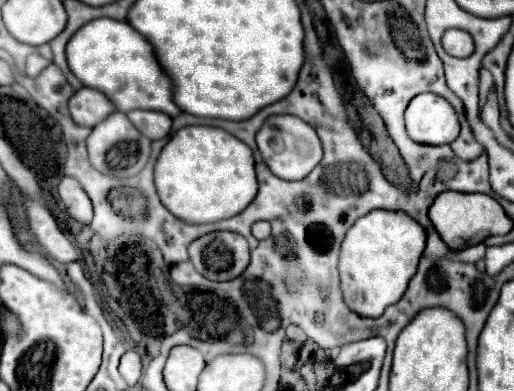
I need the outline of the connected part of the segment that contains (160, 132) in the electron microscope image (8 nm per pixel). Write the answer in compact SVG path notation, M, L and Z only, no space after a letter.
M134 110L134 112L128 112L128 118L150 140L160 140L168 136L172 128L172 118L156 110Z

